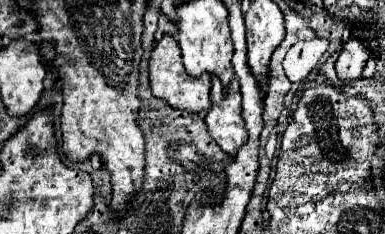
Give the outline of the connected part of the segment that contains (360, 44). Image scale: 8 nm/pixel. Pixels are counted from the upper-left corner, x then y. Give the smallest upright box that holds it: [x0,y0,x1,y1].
[335,34,369,82]

